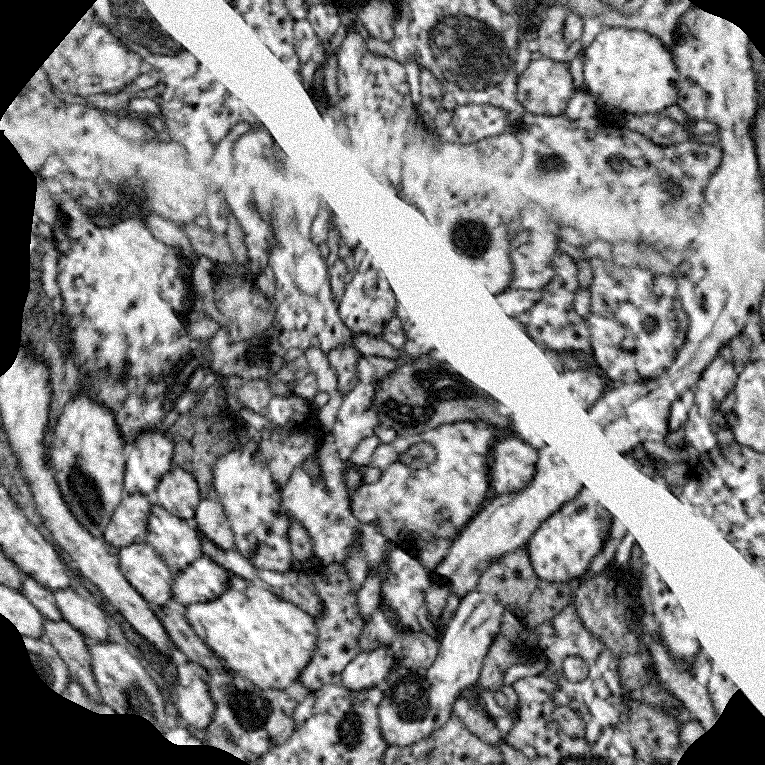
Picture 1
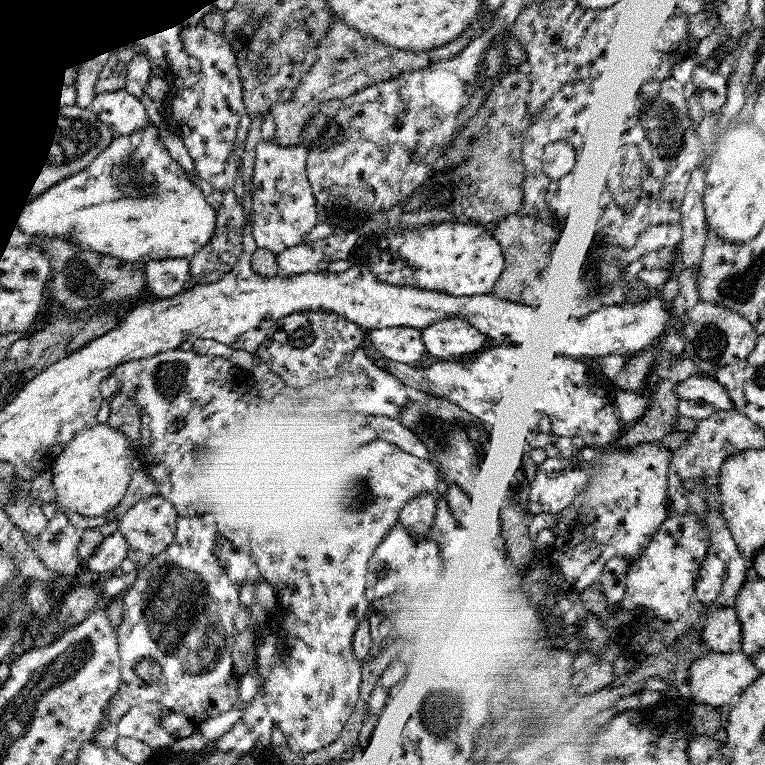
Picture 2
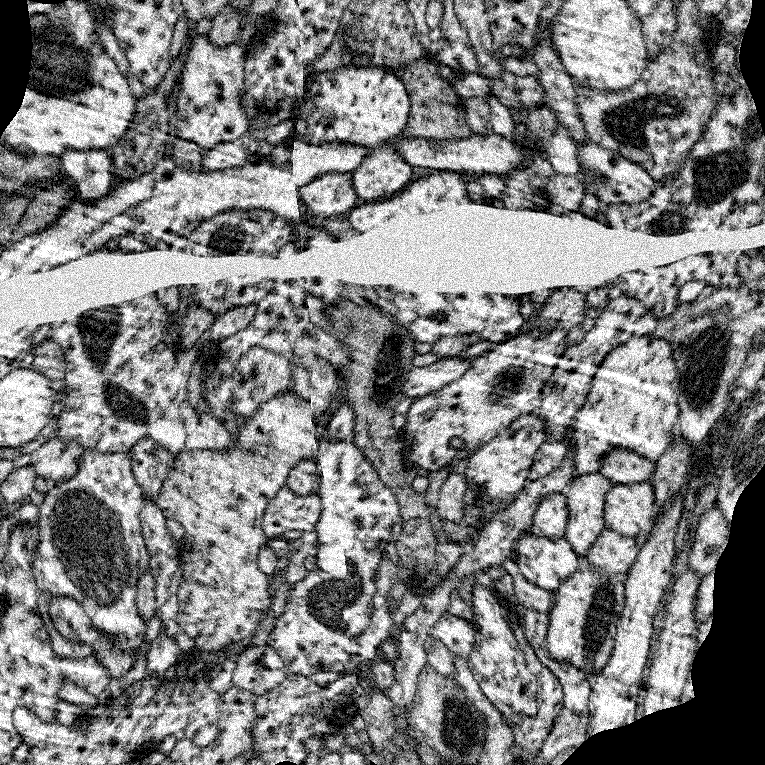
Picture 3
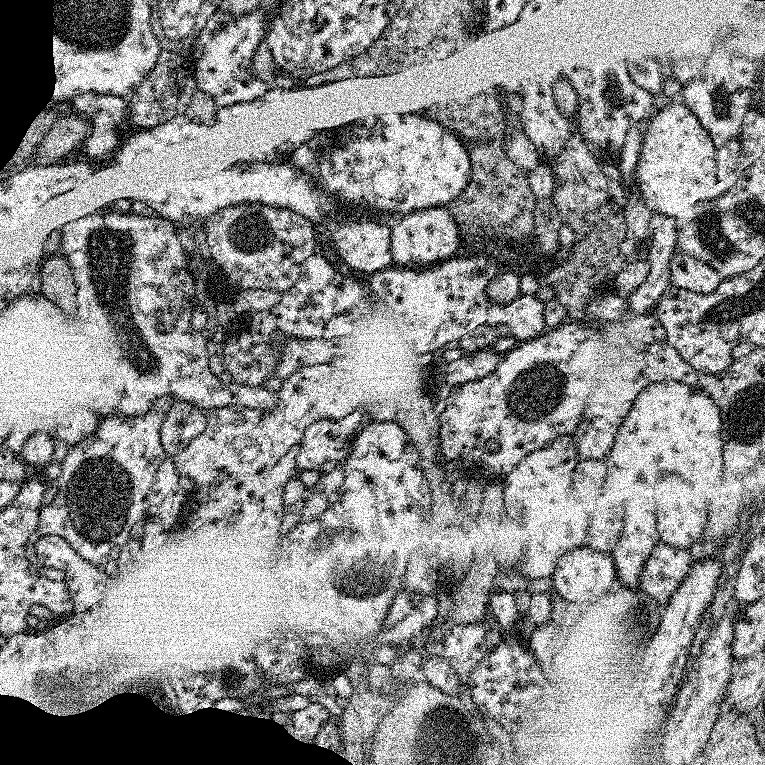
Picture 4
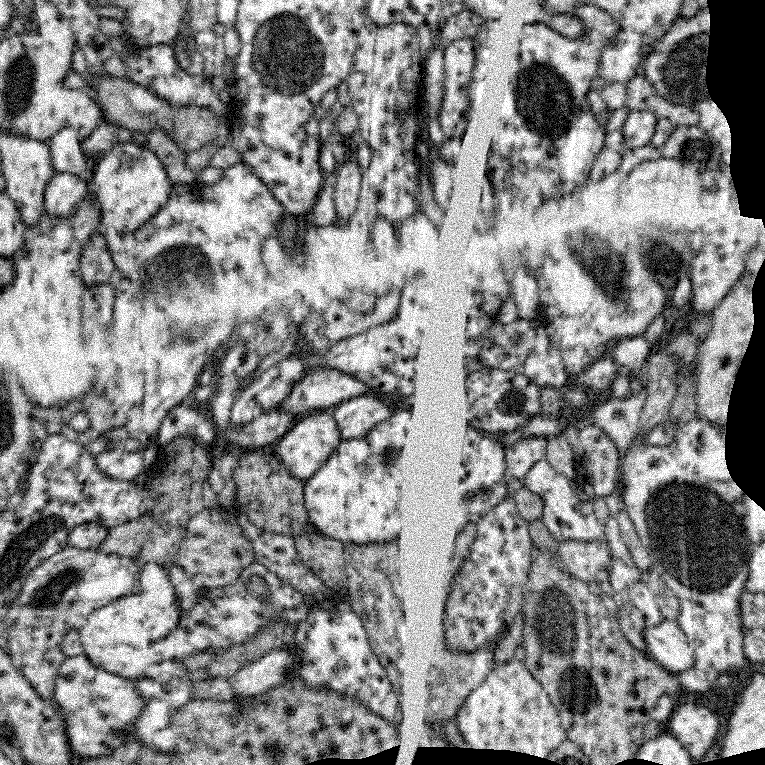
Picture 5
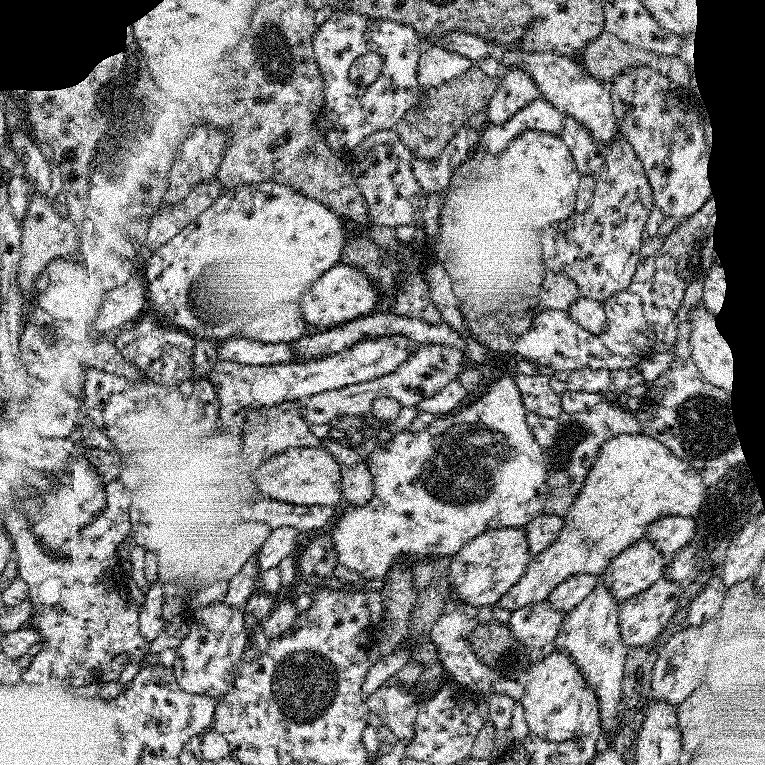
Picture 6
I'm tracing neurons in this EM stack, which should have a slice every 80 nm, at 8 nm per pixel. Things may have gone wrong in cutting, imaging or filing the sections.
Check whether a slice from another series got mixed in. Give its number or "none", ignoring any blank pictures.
none

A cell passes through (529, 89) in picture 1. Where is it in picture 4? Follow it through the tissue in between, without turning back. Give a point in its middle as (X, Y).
(74, 424)

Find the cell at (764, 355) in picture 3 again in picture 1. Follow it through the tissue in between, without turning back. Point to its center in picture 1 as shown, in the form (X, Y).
(195, 704)

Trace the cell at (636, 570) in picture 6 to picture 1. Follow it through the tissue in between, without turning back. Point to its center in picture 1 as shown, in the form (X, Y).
(148, 575)

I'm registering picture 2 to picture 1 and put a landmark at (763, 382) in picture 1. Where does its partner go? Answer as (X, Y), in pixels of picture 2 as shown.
(266, 224)

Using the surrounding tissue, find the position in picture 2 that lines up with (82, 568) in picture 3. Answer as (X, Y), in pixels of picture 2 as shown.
(170, 634)

